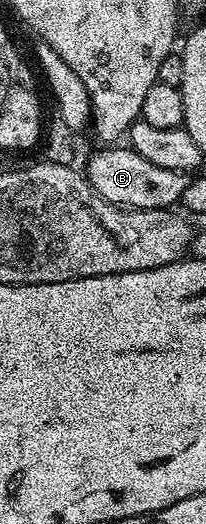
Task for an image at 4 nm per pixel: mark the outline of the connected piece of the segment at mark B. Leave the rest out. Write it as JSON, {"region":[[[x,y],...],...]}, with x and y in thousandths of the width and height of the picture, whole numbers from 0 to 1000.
{"region":[[[510,279],[485,286],[495,290],[461,292],[432,305],[422,342],[432,353],[519,385],[578,389],[592,397],[806,401],[879,389],[879,372],[888,363],[908,363],[922,345],[903,330],[752,317],[752,309],[714,309],[714,302],[621,279]]]}

